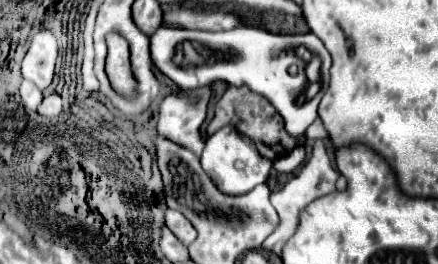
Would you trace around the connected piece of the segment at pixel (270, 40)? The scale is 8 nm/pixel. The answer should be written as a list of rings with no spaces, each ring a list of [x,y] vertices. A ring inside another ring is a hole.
[[[164,25],[164,29],[158,29],[158,33],[154,33],[154,37],[150,39],[150,53],[154,65],[166,77],[170,77],[180,89],[198,89],[198,87],[206,87],[206,83],[224,81],[234,87],[246,85],[250,91],[264,95],[282,115],[284,127],[292,137],[302,137],[306,129],[316,121],[318,117],[316,109],[330,77],[330,55],[326,53],[326,47],[314,33],[276,35],[256,27],[240,27],[240,29],[210,33],[210,31],[190,31],[182,27]],[[184,45],[196,51],[190,59],[180,55]],[[310,59],[322,59],[318,77],[312,77],[312,87],[310,87],[310,75],[306,73]],[[294,63],[298,65],[298,73],[296,77],[290,77],[288,67]]]

